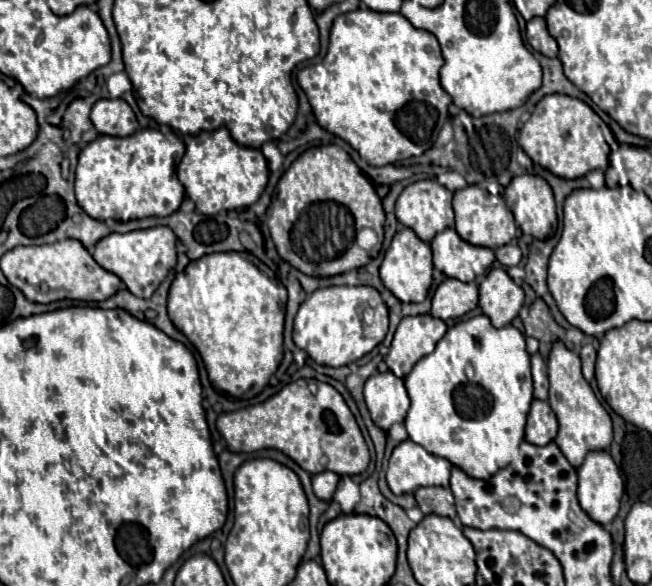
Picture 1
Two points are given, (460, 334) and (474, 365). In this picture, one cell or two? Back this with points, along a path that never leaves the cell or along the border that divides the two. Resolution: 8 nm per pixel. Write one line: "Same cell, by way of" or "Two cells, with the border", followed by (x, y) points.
Same cell, by way of (471, 352)

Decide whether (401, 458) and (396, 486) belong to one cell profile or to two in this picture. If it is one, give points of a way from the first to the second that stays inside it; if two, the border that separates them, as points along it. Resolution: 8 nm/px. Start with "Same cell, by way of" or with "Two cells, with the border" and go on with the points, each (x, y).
Same cell, by way of (397, 472)

